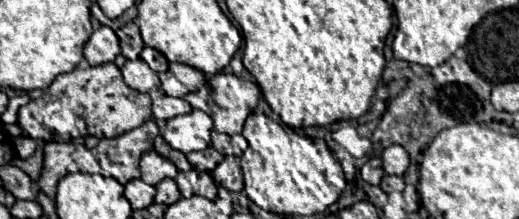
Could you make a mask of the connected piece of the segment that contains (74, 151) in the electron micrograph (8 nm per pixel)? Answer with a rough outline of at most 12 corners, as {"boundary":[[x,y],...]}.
{"boundary":[[44,145],[38,187],[54,199],[56,183],[86,173],[86,145]]}

